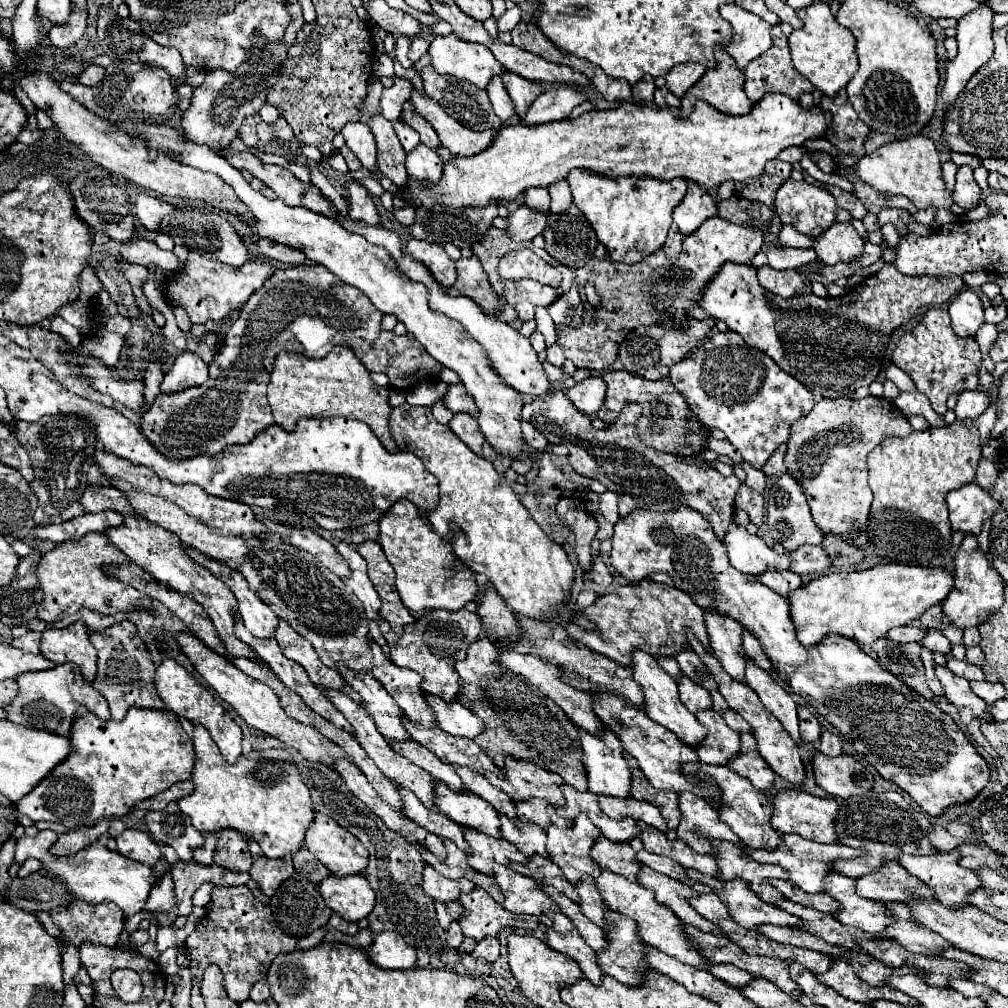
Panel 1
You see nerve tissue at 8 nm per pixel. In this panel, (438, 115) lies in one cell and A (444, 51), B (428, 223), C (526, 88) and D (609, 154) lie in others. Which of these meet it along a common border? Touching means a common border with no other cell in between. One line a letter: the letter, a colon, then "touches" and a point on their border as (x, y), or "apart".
A: apart
B: apart
C: apart
D: touches (481, 151)

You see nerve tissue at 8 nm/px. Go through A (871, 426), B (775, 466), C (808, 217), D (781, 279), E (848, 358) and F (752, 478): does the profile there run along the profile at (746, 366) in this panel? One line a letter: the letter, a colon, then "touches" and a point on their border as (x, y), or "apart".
A: touches (798, 419)
B: touches (772, 453)
C: apart
D: apart
E: touches (774, 361)
F: touches (750, 464)

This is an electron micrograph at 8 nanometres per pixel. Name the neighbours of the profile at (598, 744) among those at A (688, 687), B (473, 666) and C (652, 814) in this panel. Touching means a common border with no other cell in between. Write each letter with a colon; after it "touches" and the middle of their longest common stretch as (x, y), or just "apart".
A: apart
B: touches (583, 757)
C: touches (614, 798)

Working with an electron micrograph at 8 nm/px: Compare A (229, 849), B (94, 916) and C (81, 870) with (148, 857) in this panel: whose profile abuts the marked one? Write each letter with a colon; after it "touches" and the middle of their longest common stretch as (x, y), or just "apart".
A: apart
B: apart
C: touches (133, 859)

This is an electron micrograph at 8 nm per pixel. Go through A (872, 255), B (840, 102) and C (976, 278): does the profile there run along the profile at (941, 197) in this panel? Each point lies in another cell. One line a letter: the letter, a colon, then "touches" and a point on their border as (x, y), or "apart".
A: apart
B: touches (858, 161)
C: apart

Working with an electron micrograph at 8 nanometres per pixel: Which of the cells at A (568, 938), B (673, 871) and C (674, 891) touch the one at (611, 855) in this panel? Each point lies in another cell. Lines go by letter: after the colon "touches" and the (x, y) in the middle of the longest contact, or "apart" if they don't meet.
A: apart
B: touches (635, 854)
C: touches (639, 873)

